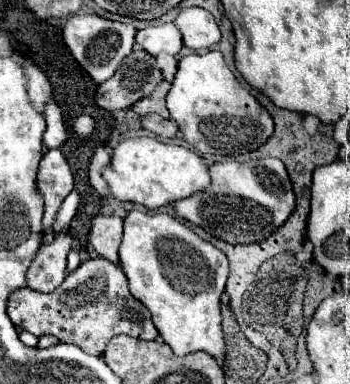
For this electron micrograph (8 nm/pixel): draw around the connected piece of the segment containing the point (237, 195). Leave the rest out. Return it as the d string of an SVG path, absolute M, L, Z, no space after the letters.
M277 158L249 162L215 162L209 166L211 186L191 198L177 200L175 212L229 244L251 244L269 238L295 208L287 170Z

